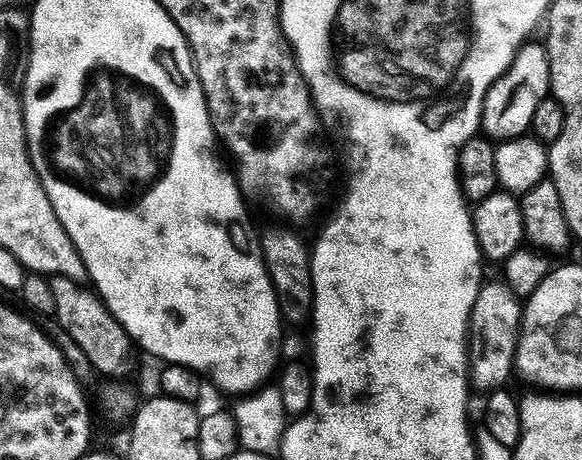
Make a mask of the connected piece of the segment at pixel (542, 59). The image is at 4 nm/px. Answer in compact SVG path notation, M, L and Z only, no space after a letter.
M526 41L501 76L487 89L481 110L480 130L490 140L513 139L532 128L535 108L550 94L549 58L540 42Z

